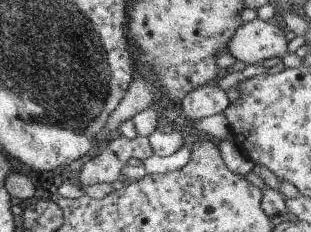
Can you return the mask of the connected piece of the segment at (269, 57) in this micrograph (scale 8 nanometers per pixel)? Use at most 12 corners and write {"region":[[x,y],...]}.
{"region":[[274,20],[241,24],[227,40],[235,60],[268,64],[287,53]]}

